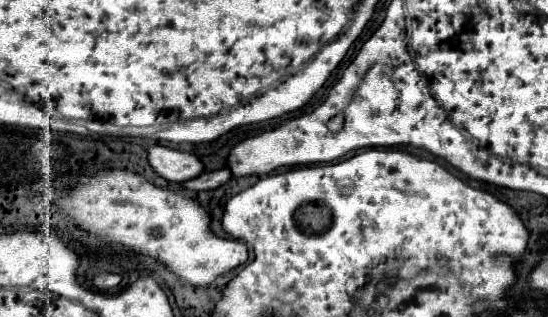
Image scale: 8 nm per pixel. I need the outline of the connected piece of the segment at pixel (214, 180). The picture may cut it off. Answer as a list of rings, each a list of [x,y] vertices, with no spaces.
[[[223,167],[223,169],[217,169],[217,171],[203,173],[203,175],[199,175],[195,179],[189,179],[189,181],[185,181],[181,185],[183,185],[183,189],[199,193],[199,191],[213,191],[213,189],[225,185],[229,179],[231,179],[231,173]]]

